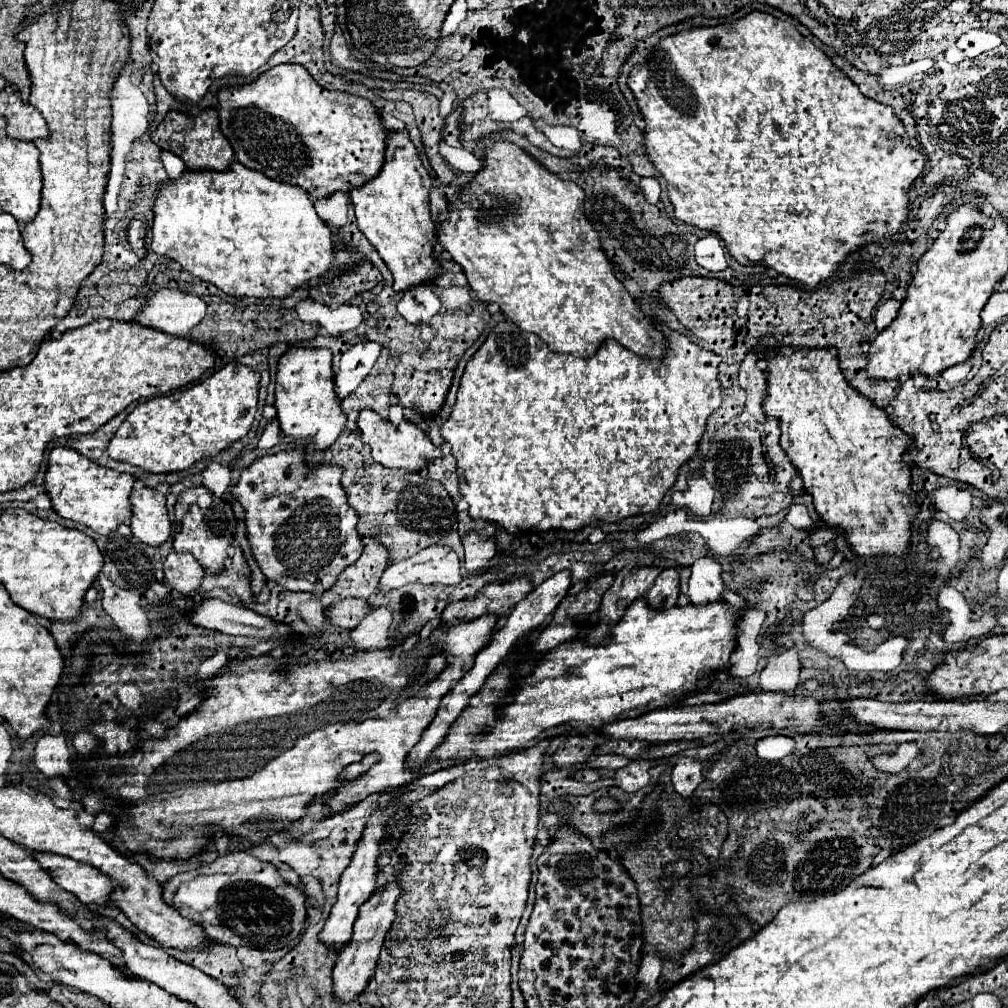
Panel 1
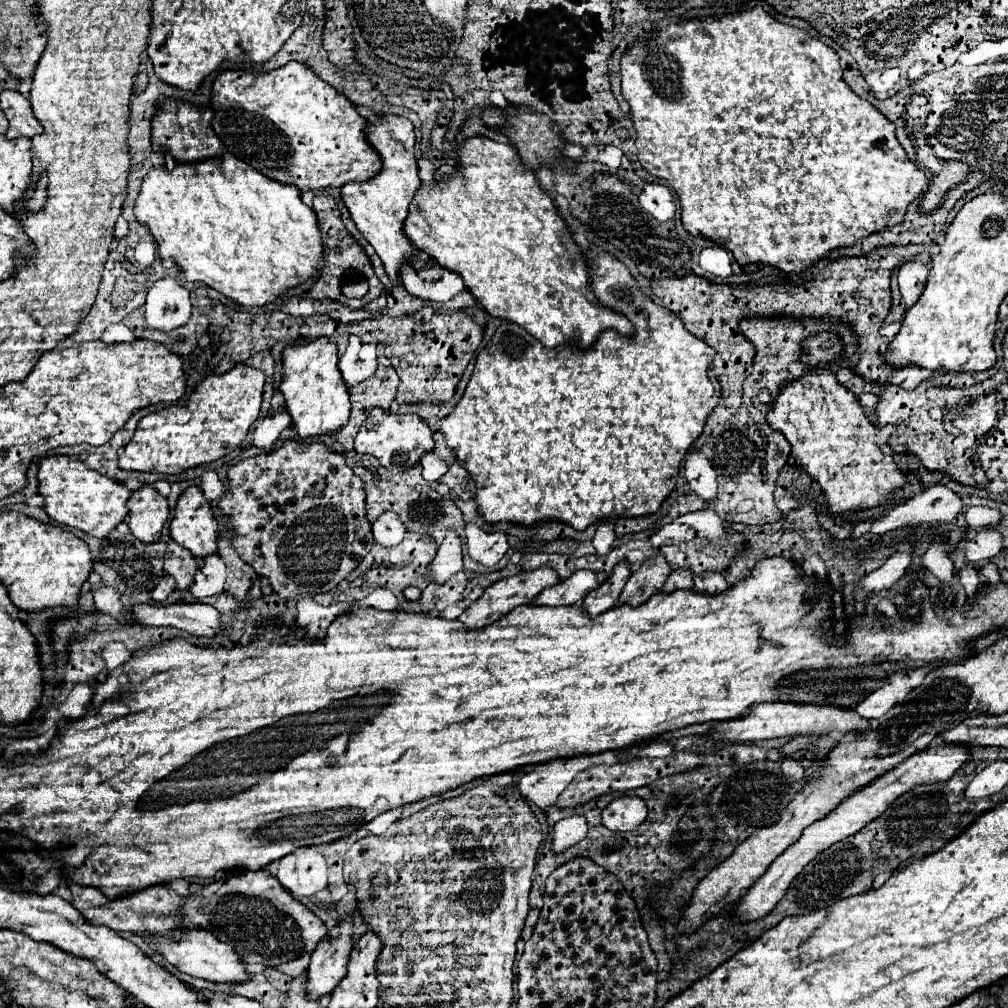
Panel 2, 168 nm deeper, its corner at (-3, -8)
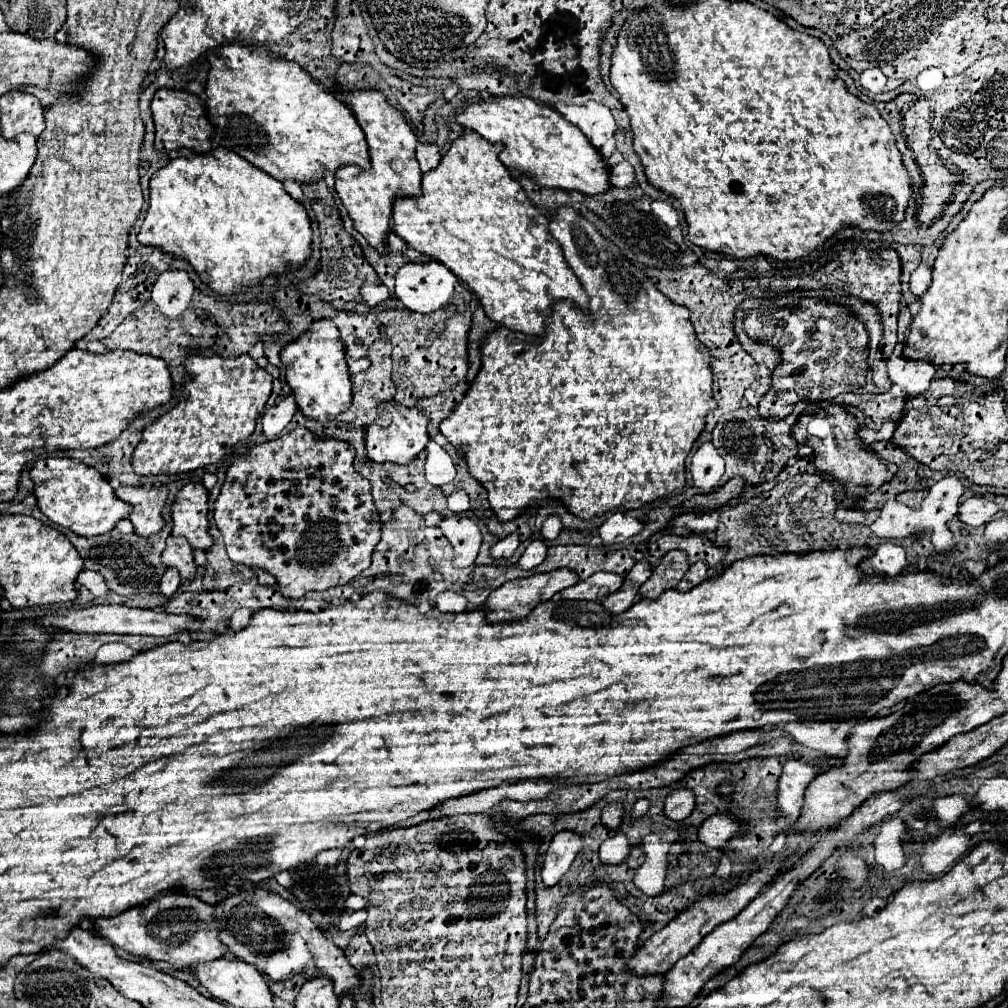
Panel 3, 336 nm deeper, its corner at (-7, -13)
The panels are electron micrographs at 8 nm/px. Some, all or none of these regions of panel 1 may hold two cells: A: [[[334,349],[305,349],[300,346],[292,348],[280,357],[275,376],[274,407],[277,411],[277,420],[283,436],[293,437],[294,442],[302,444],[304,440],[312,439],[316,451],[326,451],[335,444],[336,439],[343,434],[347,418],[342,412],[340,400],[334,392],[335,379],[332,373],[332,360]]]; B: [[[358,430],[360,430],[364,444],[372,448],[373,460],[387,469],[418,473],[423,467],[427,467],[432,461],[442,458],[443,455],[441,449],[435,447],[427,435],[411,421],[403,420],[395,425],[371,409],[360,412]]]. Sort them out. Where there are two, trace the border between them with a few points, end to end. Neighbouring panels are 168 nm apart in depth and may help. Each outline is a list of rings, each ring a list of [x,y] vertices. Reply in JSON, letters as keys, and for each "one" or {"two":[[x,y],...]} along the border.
{"A":"one","B":"one"}

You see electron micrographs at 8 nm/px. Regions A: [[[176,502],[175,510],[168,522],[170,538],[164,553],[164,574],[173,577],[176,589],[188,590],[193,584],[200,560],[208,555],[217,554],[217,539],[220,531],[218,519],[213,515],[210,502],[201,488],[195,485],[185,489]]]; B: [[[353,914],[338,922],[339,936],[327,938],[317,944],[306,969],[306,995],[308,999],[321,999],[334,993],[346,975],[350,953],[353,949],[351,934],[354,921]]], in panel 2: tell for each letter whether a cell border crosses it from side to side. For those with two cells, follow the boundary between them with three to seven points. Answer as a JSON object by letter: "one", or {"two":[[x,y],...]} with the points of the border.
{"A":{"two":[[169,539],[172,538],[184,546],[198,561]]},"B":"one"}

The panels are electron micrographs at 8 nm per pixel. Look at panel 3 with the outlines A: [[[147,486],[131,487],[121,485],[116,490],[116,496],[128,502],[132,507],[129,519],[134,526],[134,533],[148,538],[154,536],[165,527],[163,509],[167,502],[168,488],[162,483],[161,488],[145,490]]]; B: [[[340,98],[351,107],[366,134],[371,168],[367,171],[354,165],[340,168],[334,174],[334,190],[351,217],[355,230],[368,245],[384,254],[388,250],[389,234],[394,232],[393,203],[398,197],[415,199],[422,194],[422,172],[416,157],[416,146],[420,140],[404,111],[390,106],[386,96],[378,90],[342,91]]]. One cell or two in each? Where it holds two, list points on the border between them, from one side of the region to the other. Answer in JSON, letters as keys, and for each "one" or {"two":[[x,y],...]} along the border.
{"A":"one","B":"one"}

